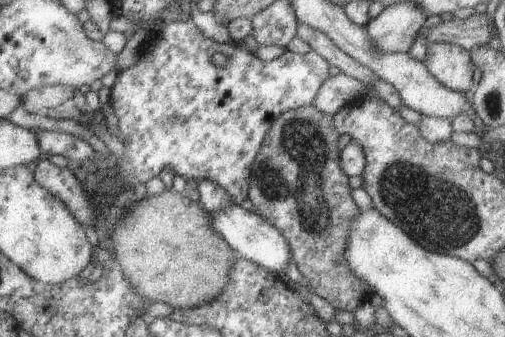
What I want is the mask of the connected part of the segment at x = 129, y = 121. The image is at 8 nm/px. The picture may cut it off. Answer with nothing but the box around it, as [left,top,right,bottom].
[106,21,329,205]

